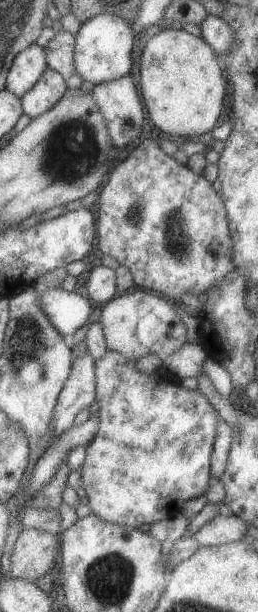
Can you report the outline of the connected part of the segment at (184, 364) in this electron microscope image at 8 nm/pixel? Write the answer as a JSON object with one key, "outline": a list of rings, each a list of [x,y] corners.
{"outline":[[[186,343],[180,351],[163,361],[164,368],[180,378],[200,376],[204,372],[204,362],[208,360],[209,352],[202,343]]]}

